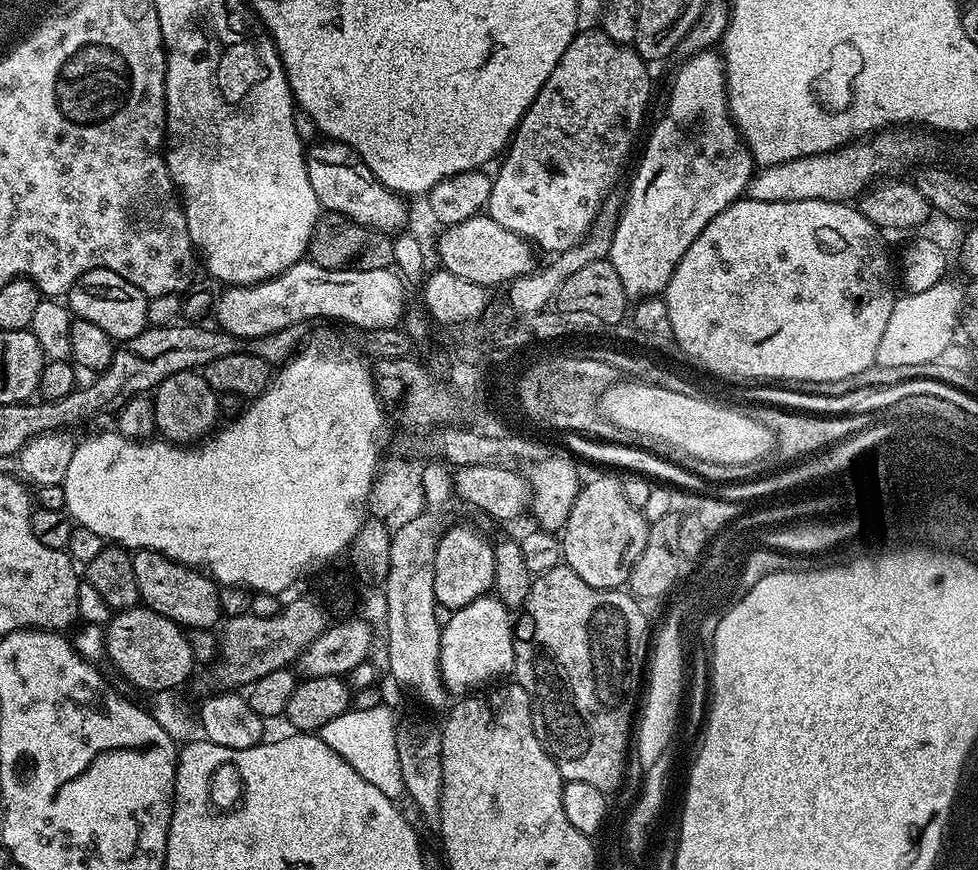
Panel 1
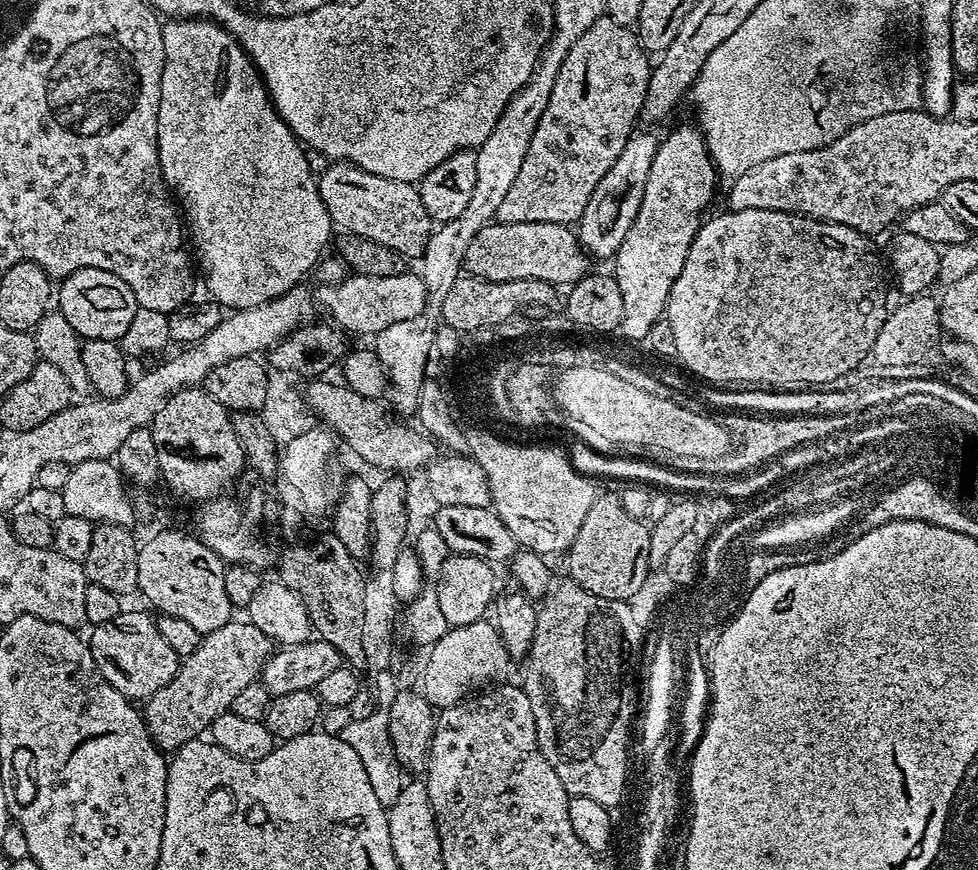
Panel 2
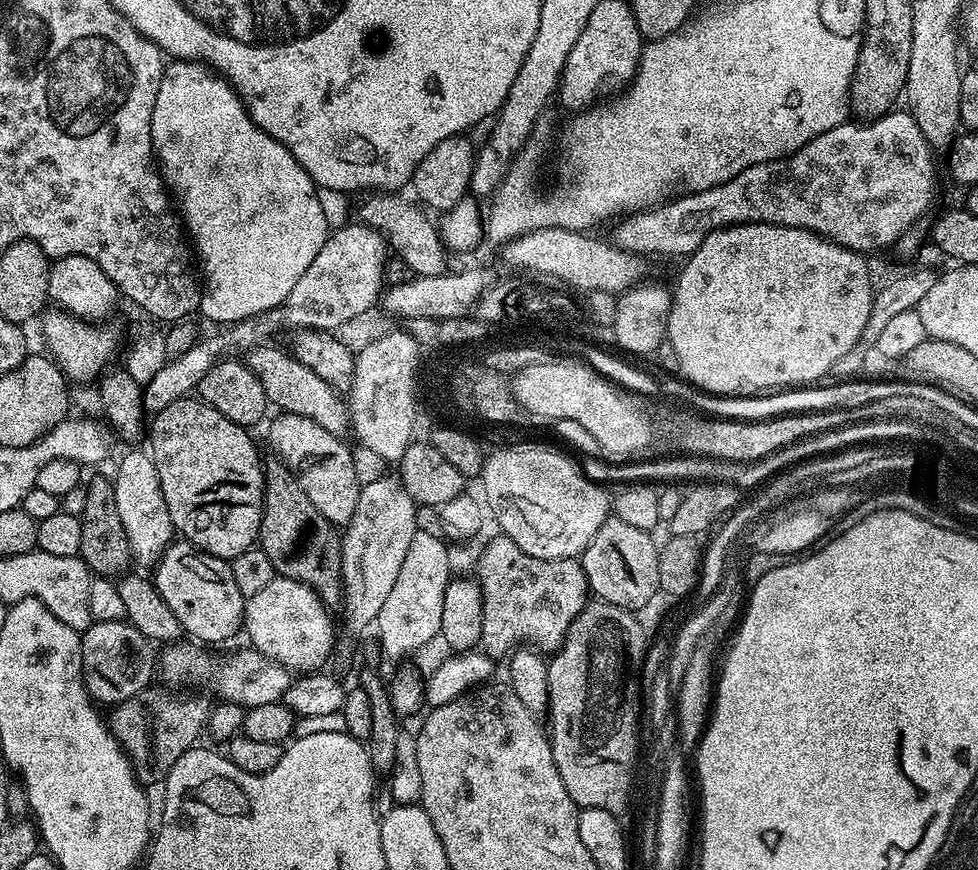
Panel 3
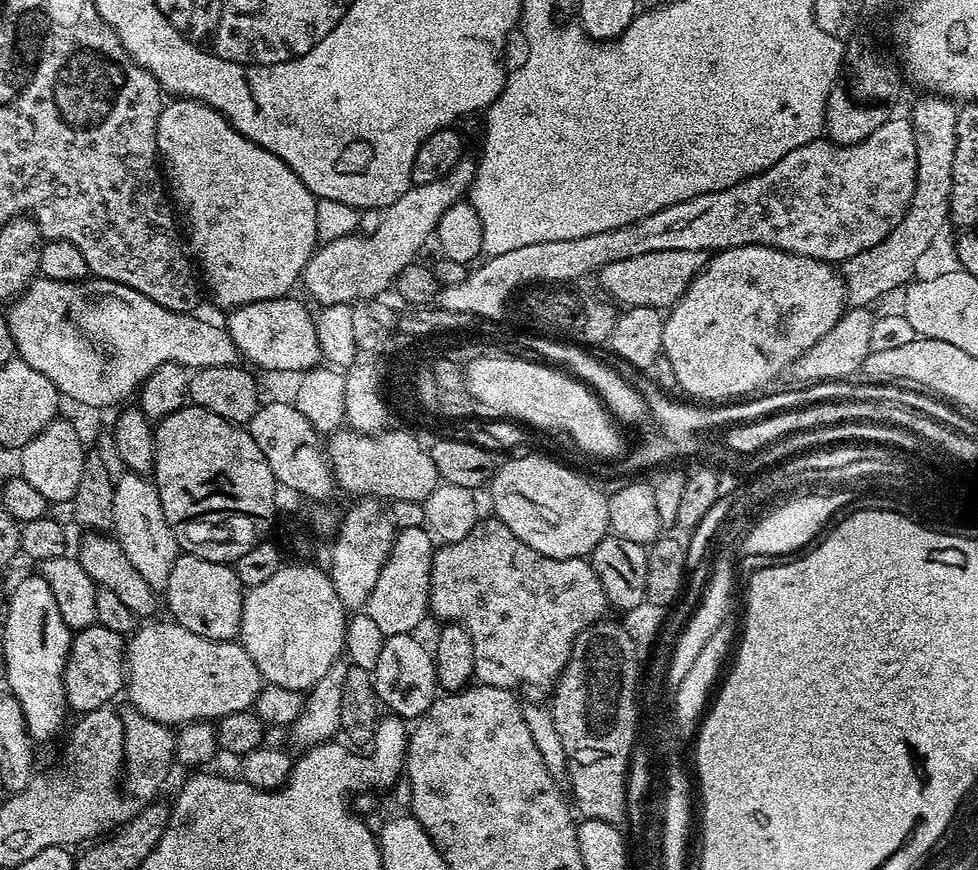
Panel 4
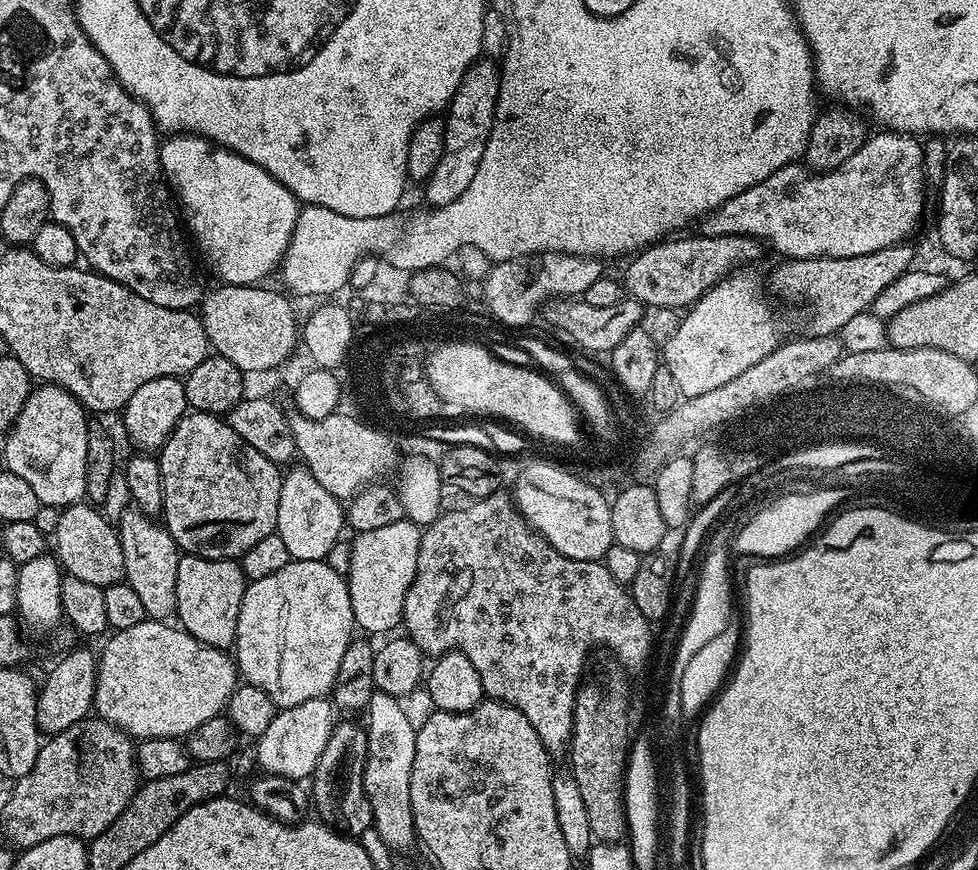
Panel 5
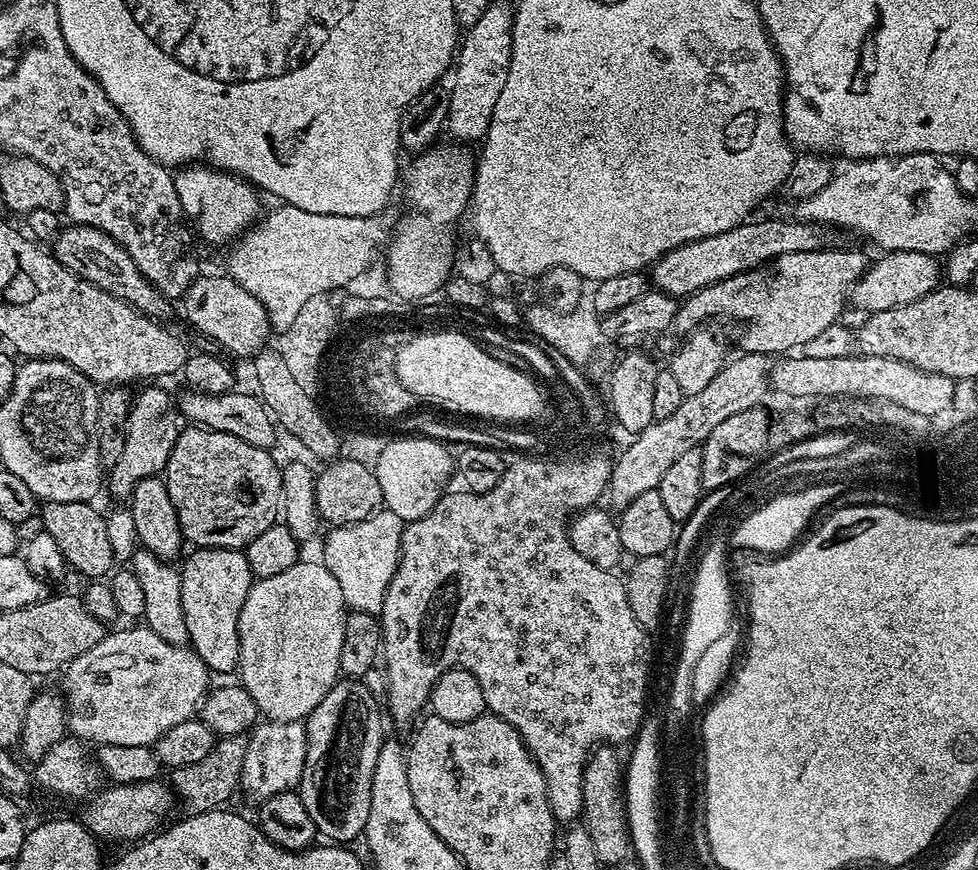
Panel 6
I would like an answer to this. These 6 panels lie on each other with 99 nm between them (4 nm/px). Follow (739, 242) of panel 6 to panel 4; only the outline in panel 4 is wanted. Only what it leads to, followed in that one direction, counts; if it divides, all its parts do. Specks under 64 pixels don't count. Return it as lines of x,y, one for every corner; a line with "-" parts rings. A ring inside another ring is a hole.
656,250
647,254
640,254
635,258
624,258
619,262
612,262
609,266
604,266
600,273
597,273
597,280
600,280
601,286
611,295
613,301
616,301
623,307
634,308
656,308
665,311
671,309
673,305
680,300
682,294
691,282
708,264
709,253
696,250

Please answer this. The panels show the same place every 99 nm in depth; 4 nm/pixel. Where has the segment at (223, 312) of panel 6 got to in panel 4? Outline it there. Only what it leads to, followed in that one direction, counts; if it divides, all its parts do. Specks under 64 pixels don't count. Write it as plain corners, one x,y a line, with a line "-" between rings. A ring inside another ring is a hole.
281,298
250,302
227,313
226,330
234,340
234,346
249,365
257,364
265,373
292,370
306,372
317,367
322,357
315,332
313,313
300,300

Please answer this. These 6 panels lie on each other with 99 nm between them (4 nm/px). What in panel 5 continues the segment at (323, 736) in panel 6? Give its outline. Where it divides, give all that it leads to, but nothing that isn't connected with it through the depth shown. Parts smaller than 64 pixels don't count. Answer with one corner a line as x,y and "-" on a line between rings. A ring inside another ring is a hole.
344,718
337,723
330,734
330,742
326,742
326,750
322,750
322,758
316,771
310,777
310,800
314,805
315,815
323,823
333,827
345,836
359,838
368,827
373,825
372,807
364,789
364,767
368,761
368,734
363,723
355,724
355,719

